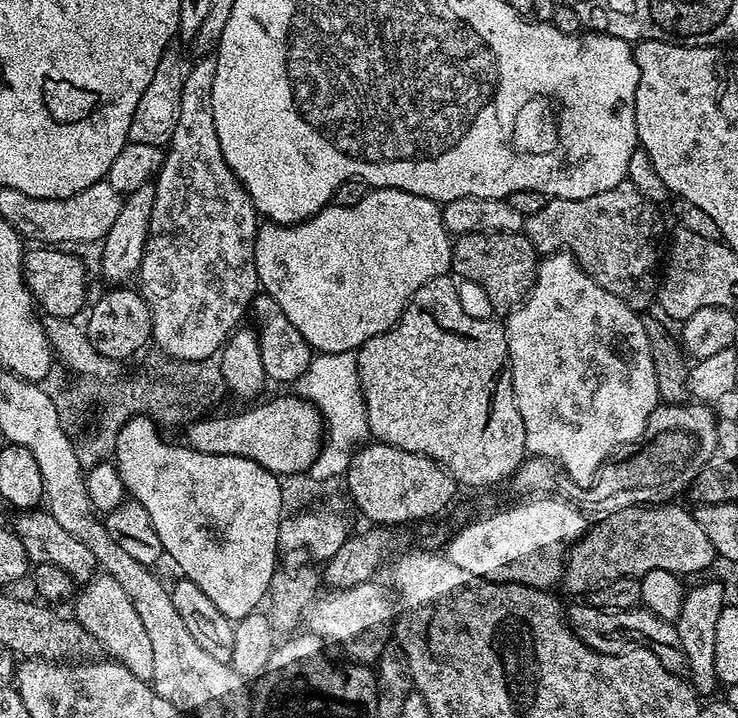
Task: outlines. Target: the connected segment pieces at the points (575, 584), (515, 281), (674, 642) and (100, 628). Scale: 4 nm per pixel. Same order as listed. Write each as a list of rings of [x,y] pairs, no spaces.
[[[637,502],[629,508],[617,508],[607,513],[605,520],[600,520],[596,525],[589,527],[584,535],[568,549],[562,573],[562,588],[568,592],[581,592],[587,594],[593,588],[606,580],[622,578],[623,576],[645,576],[650,570],[666,570],[677,574],[684,572],[700,572],[708,568],[712,560],[717,559],[714,546],[710,538],[706,538],[702,526],[694,519],[691,511],[686,507],[679,508],[676,502],[657,502],[646,504]]]
[[[523,231],[466,234],[455,237],[452,246],[451,271],[461,281],[464,279],[477,284],[484,291],[489,306],[501,314],[507,314],[523,304],[536,281],[537,263],[536,248]]]
[[[581,602],[573,608],[569,607],[566,615],[568,624],[572,627],[572,633],[596,652],[607,656],[619,656],[621,652],[626,652],[633,646],[639,646],[649,648],[664,663],[666,670],[680,674],[687,669],[686,650],[682,650],[682,641],[678,639],[675,623],[664,620],[661,616],[655,616],[643,606],[631,608],[625,612],[607,612],[598,610],[593,604]]]
[[[108,573],[98,574],[77,593],[75,604],[74,618],[88,633],[95,636],[101,647],[106,652],[108,650],[107,653],[117,663],[126,666],[139,680],[151,681],[154,674],[154,650],[151,649],[142,618],[122,585]]]

